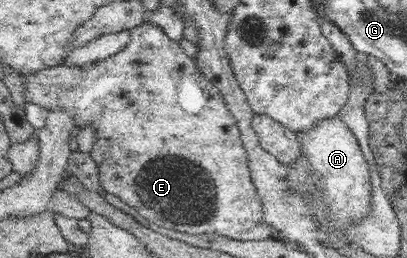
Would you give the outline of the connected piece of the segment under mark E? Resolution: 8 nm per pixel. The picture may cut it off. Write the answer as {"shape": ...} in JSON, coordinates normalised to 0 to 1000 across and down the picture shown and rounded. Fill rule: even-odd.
{"shape":[[[346,81],[334,105],[317,116],[314,174],[270,221],[206,248],[204,256],[147,248],[125,264],[108,264],[81,287],[47,287],[66,391],[113,415],[113,422],[150,422],[167,446],[179,446],[184,492],[229,484],[236,504],[236,554],[219,585],[219,601],[238,632],[246,717],[275,756],[287,756],[305,787],[329,802],[349,841],[373,864],[386,864],[398,888],[467,903],[541,903],[550,919],[587,934],[622,934],[624,926],[658,926],[671,884],[651,860],[646,795],[617,690],[607,636],[602,562],[592,535],[592,508],[580,457],[555,407],[541,349],[486,267],[482,240],[455,213],[450,186],[408,132],[393,101],[364,81]]]}

